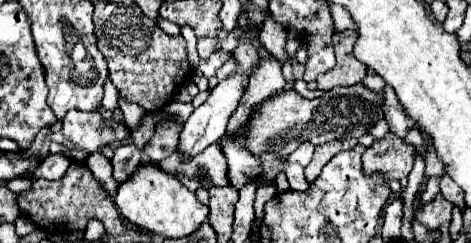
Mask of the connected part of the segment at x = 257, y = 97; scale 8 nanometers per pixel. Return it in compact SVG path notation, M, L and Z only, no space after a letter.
M275 57L255 67L255 71L251 73L251 83L247 85L247 91L243 93L239 107L235 109L235 115L231 115L229 119L227 131L231 131L231 135L237 135L239 127L247 123L247 115L251 115L251 111L259 107L263 99L271 99L275 91L283 91L283 87L285 87L285 77L281 75L281 65Z

